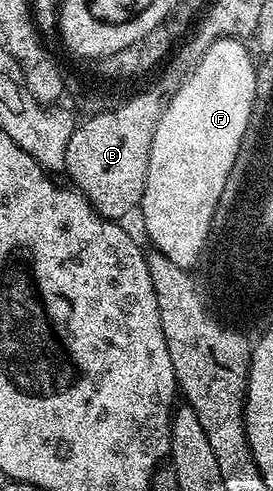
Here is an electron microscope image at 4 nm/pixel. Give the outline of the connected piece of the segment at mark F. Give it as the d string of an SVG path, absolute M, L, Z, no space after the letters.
M240 37L221 38L213 42L211 48L207 48L195 69L166 101L155 128L155 136L151 140L147 184L143 188L139 215L145 221L145 230L153 241L152 249L167 256L171 264L193 268L206 253L205 241L209 238L209 229L215 226L214 218L220 196L231 176L232 165L235 164L236 154L252 118L257 98L257 67L254 55L249 55L248 48L241 42L244 41Z

